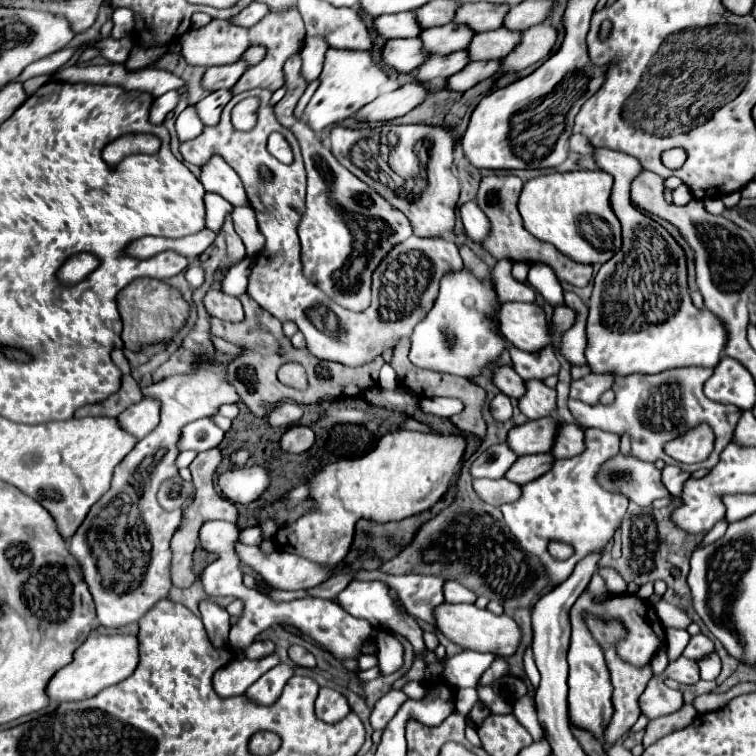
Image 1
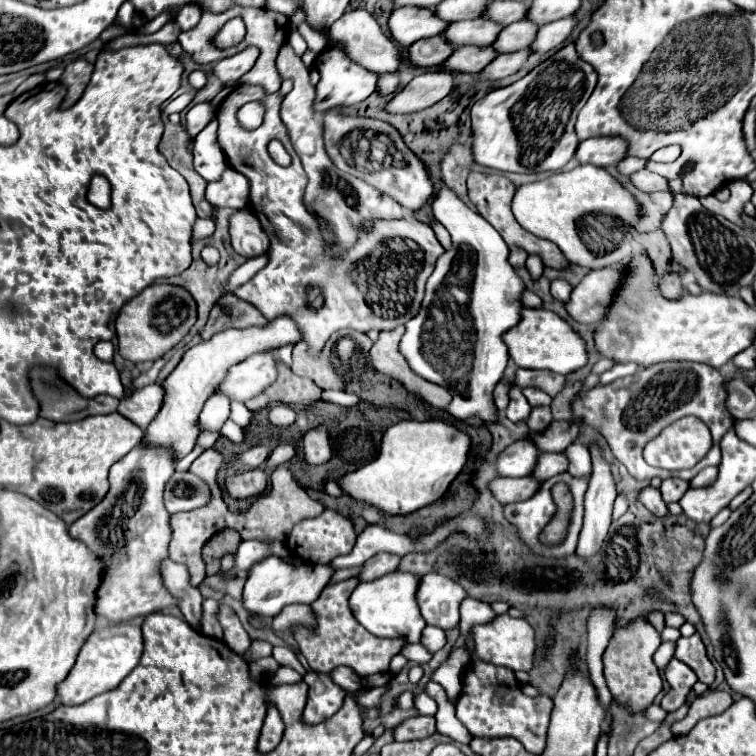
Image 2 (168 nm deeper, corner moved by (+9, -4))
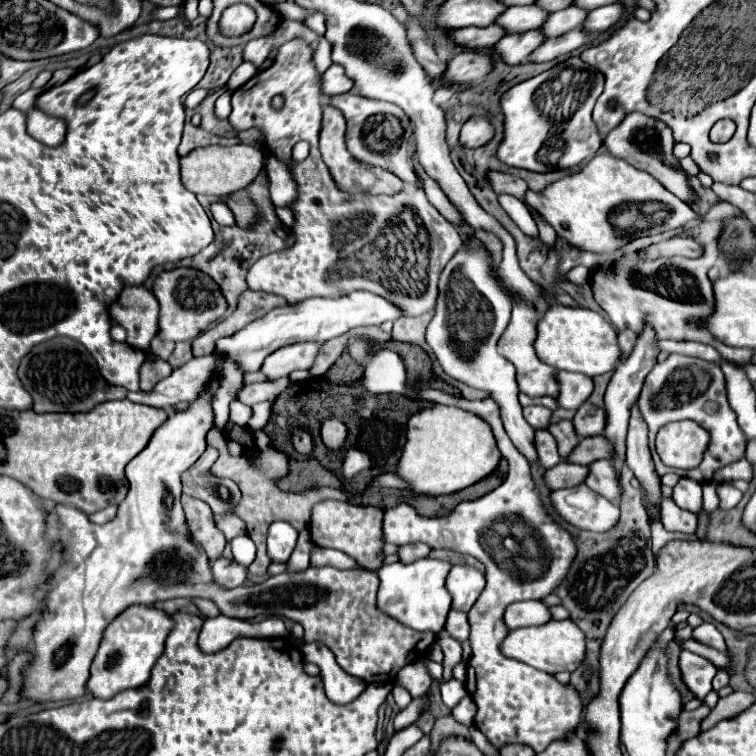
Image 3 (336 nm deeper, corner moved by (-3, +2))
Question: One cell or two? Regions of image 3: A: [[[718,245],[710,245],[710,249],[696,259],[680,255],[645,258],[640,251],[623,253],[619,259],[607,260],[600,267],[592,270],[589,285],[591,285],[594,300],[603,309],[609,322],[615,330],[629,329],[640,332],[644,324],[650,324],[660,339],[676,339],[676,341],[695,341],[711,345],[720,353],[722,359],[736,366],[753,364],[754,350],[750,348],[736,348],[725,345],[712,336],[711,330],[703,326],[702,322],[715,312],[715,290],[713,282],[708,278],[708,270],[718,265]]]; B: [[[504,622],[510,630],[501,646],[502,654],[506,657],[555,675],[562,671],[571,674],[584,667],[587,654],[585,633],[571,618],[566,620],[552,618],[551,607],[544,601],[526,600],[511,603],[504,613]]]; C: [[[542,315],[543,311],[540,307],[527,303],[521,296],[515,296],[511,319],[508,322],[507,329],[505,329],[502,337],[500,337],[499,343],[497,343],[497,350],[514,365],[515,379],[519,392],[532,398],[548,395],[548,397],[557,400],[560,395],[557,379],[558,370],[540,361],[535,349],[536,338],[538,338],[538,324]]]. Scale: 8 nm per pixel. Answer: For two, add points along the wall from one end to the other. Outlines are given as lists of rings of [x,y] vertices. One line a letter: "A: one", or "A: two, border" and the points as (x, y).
A: one
B: two, border (553, 618), (543, 624), (510, 630)
C: one

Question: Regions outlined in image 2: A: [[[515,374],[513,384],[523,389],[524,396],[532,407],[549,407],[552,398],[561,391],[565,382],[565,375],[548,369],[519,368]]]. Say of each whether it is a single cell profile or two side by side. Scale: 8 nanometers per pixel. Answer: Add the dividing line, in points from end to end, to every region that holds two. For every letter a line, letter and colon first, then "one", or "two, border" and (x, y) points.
A: two, border (523, 389), (526, 386), (536, 386), (552, 397)

